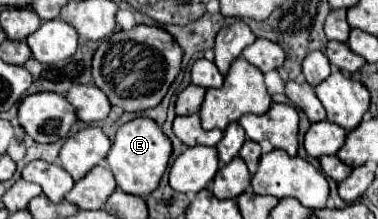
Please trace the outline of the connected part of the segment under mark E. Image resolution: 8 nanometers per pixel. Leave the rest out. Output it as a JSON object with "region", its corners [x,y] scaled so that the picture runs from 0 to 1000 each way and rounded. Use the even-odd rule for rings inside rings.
{"region":[[[360,534],[312,589],[280,735],[291,753],[291,781],[307,808],[312,863],[323,863],[328,881],[386,900],[423,836],[423,817],[444,763],[450,708],[455,708],[455,653],[434,616],[434,598],[402,543]]]}

